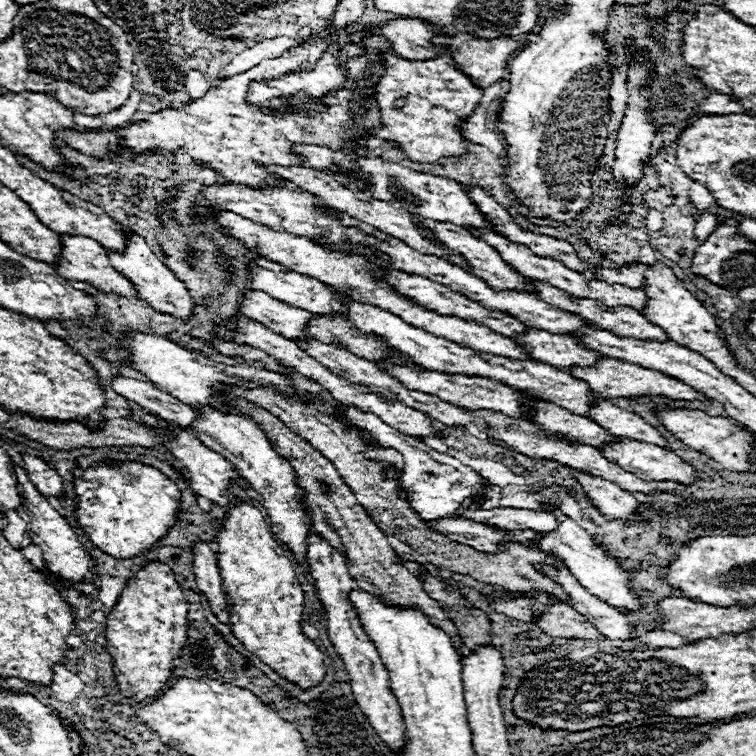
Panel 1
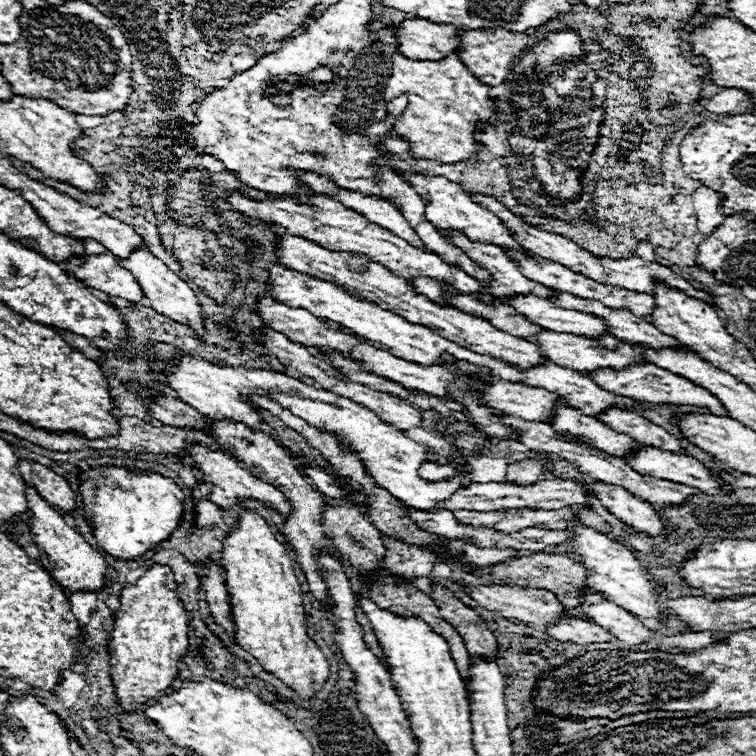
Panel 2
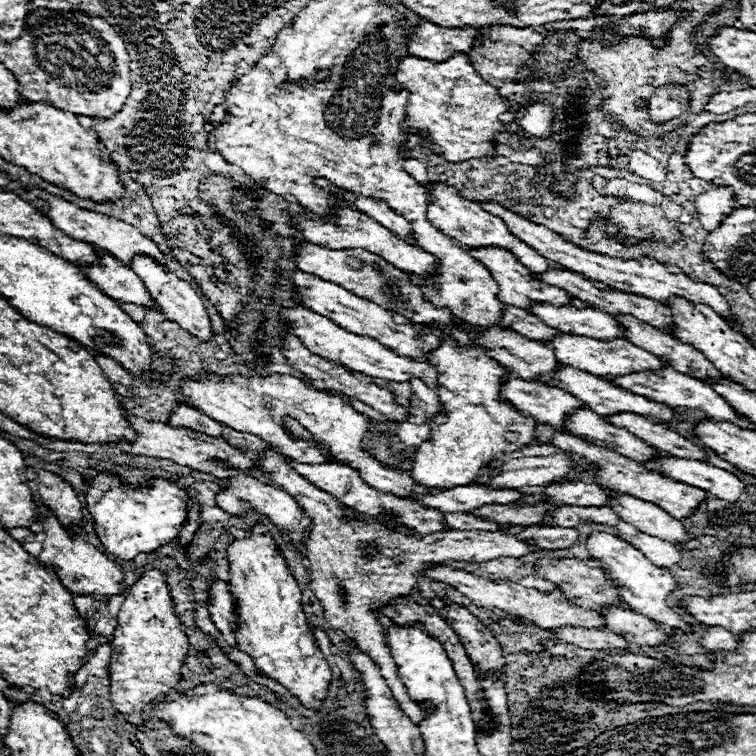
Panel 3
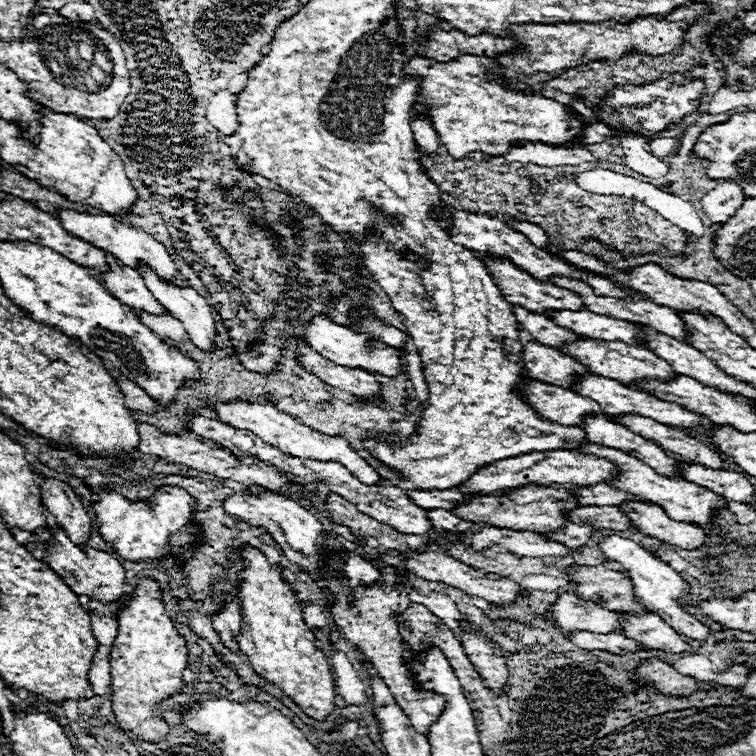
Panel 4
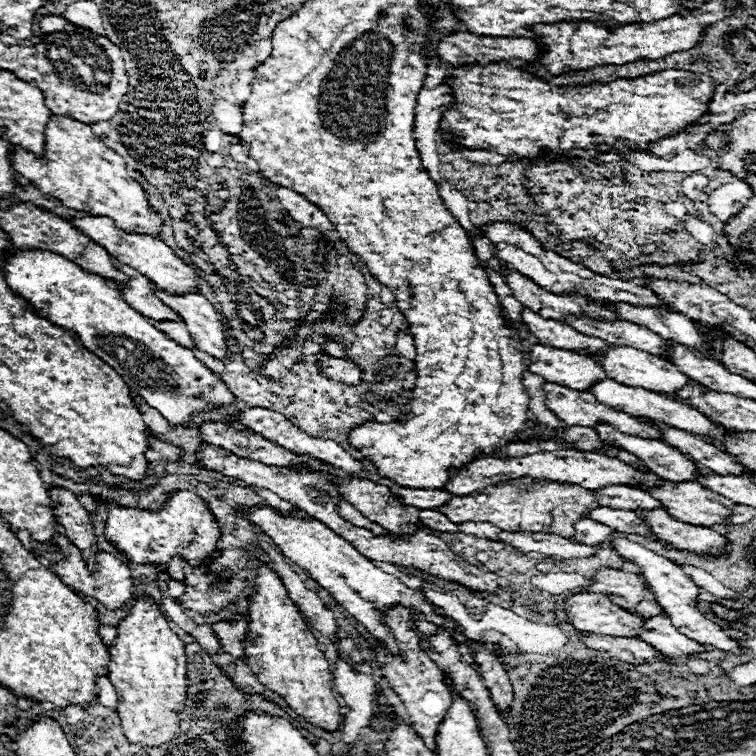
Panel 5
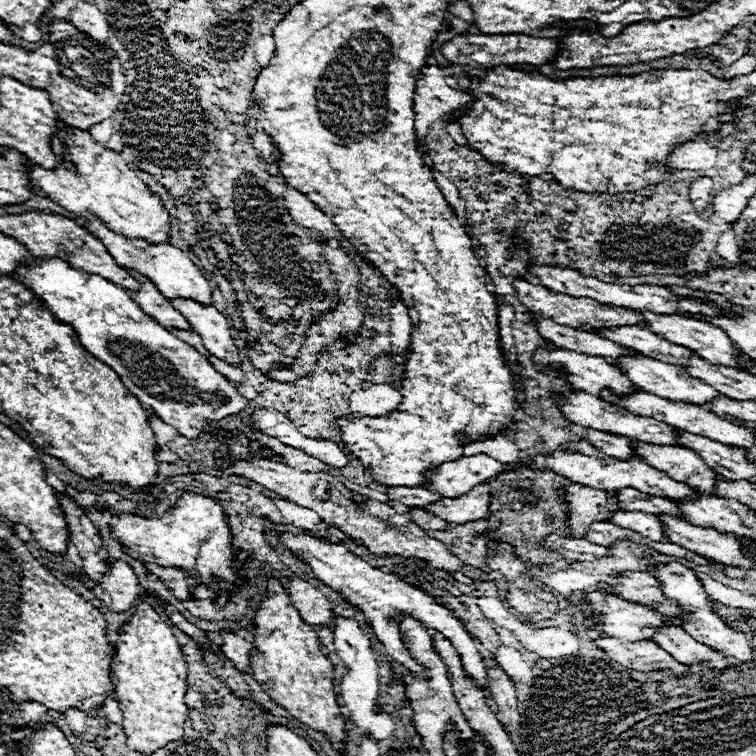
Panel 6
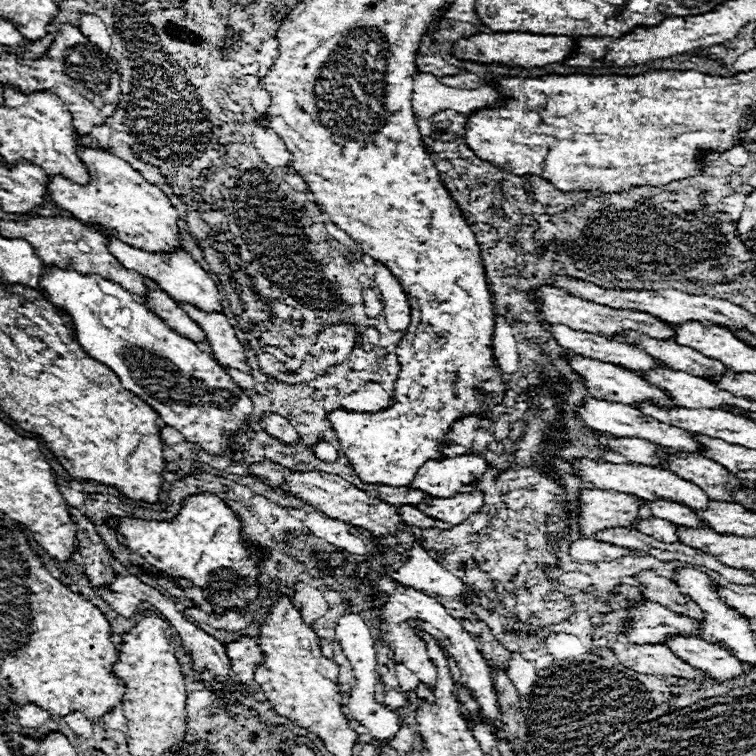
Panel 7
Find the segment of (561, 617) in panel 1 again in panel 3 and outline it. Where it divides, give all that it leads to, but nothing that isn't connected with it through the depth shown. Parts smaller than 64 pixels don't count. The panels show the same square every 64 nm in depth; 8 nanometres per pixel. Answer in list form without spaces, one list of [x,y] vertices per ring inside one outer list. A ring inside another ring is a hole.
[[[558,628],[552,630],[562,642],[570,642],[578,648],[586,650],[626,650],[628,642],[620,634],[612,634],[608,630],[586,630],[586,628]]]

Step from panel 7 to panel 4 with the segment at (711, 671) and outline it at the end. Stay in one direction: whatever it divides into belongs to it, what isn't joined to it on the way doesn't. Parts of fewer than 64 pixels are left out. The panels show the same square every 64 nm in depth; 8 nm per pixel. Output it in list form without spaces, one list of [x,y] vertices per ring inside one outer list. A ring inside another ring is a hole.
[[[624,614],[624,618],[626,618],[626,622],[622,624],[624,626],[622,634],[642,642],[646,648],[664,650],[664,652],[672,652],[672,654],[690,652],[694,648],[684,636],[680,636],[674,628],[670,628],[656,614],[646,614],[646,616]]]

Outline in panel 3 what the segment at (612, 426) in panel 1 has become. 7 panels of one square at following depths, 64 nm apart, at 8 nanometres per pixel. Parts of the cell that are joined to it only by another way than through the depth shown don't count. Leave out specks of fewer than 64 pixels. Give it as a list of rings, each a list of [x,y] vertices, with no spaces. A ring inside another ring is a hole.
[[[632,412],[614,414],[614,416],[608,416],[606,420],[610,424],[620,426],[620,428],[626,428],[634,436],[638,436],[640,440],[644,440],[648,444],[654,444],[662,452],[668,452],[668,454],[678,456],[678,458],[706,462],[708,454],[702,446],[698,446],[694,440],[688,440],[688,438],[680,436],[678,432],[666,428],[660,422],[654,422],[654,420],[644,418],[644,416],[634,416]]]

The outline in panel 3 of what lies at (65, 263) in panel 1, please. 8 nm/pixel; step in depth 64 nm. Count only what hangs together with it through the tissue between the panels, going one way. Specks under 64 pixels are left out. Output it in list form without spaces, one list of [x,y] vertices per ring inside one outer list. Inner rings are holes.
[[[96,248],[96,252],[102,262],[92,266],[80,266],[80,268],[104,294],[112,296],[114,300],[124,300],[128,304],[156,310],[156,302],[144,288],[144,282],[128,266],[124,266],[118,258],[114,258],[106,250]]]

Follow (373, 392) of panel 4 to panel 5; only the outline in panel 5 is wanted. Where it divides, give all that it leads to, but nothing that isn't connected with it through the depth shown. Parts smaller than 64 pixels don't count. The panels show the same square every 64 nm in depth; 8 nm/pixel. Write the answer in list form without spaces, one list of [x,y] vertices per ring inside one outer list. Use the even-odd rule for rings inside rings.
[[[322,358],[322,366],[326,376],[342,380],[346,384],[358,384],[360,382],[360,370],[356,364],[346,362],[346,360],[336,360],[336,358]]]

